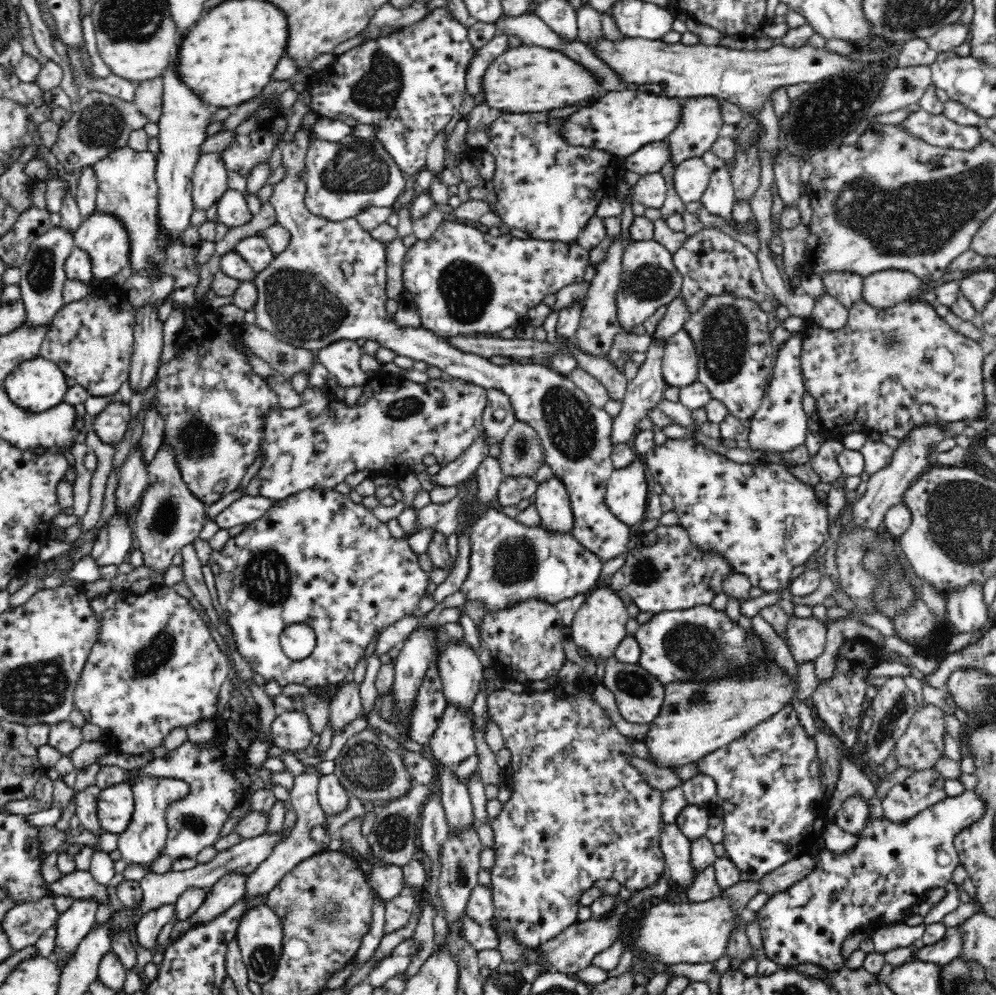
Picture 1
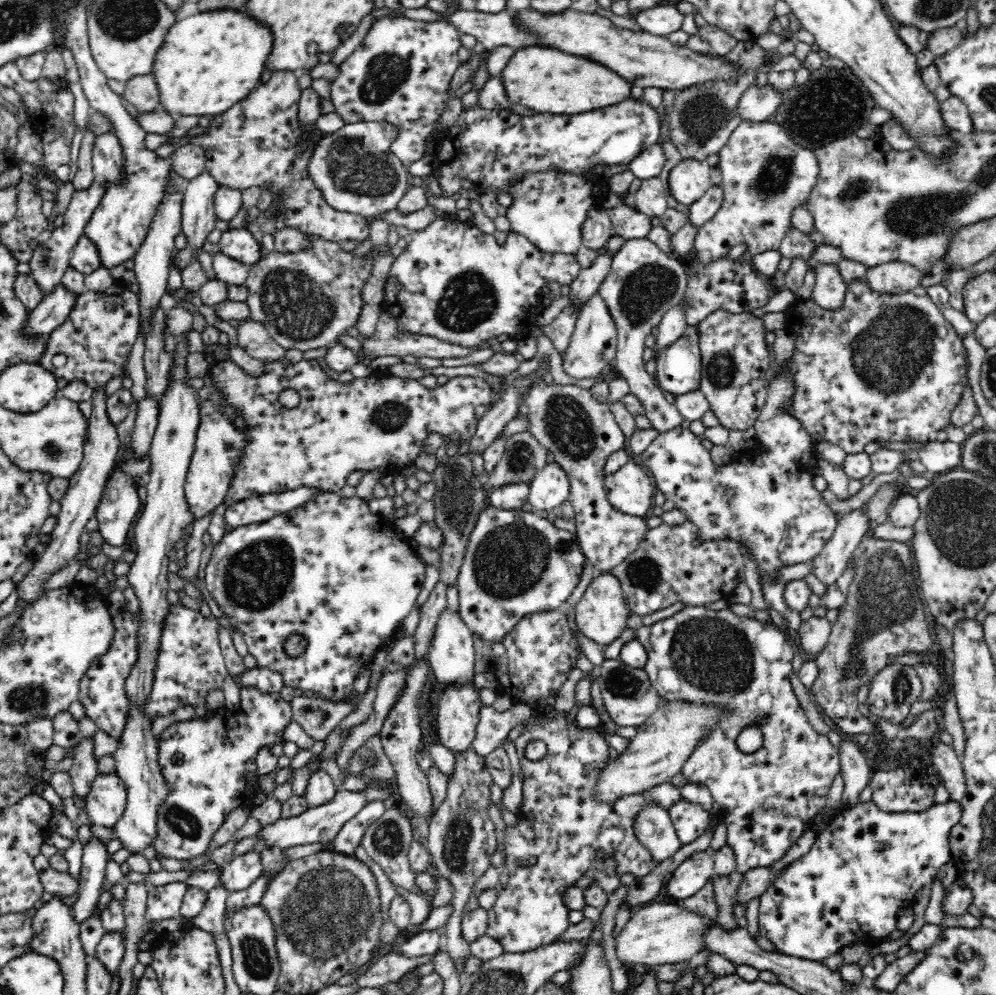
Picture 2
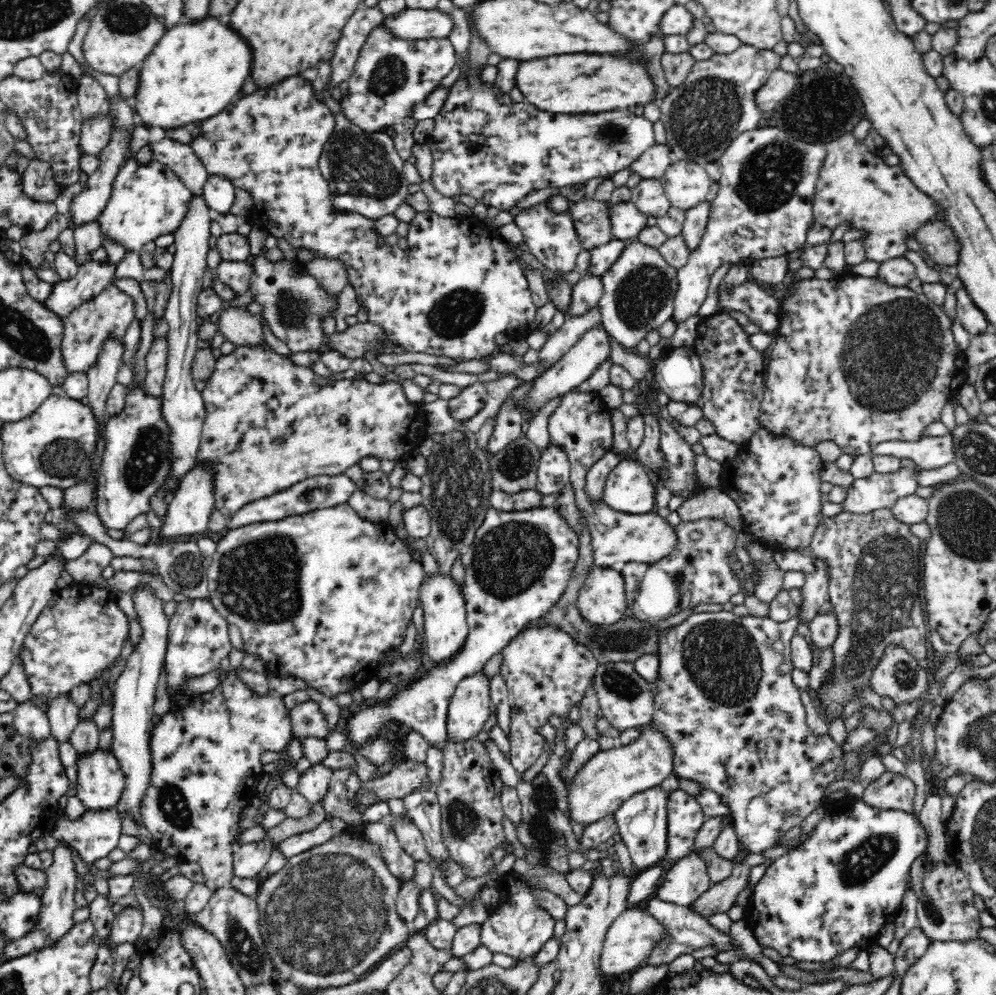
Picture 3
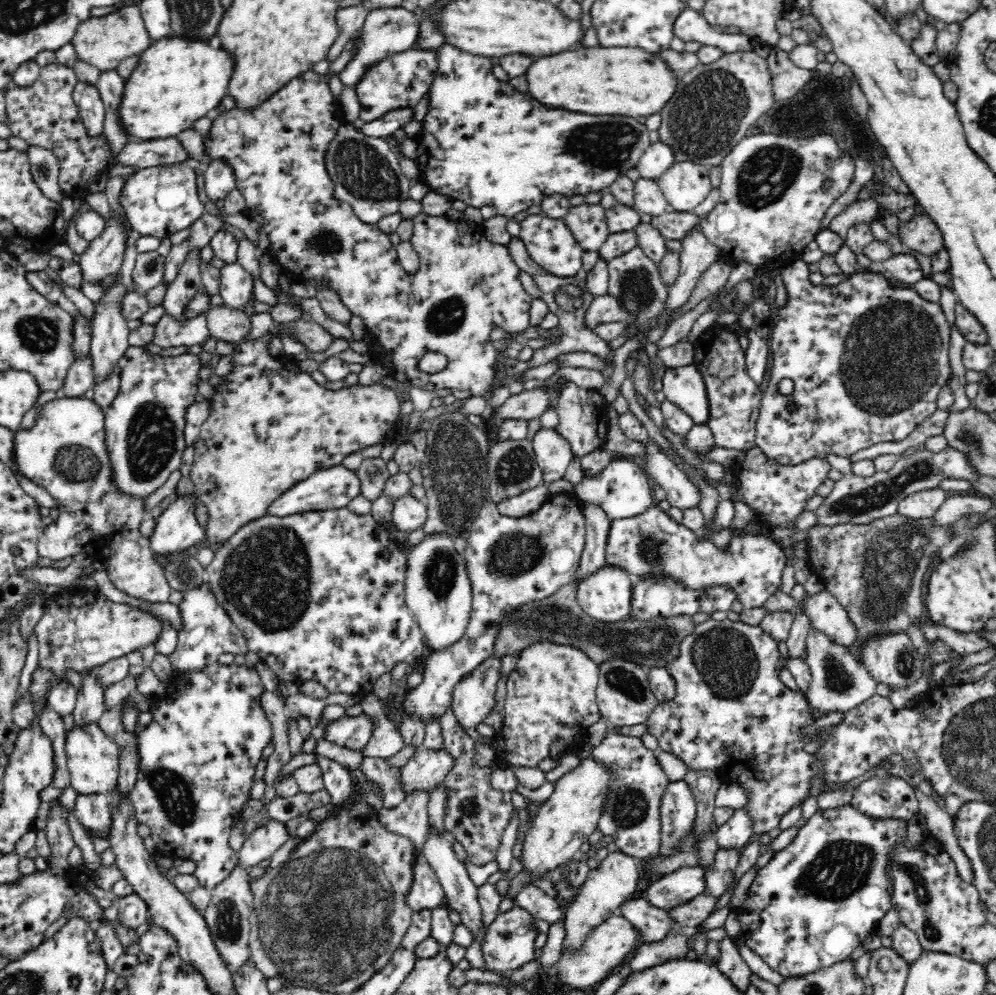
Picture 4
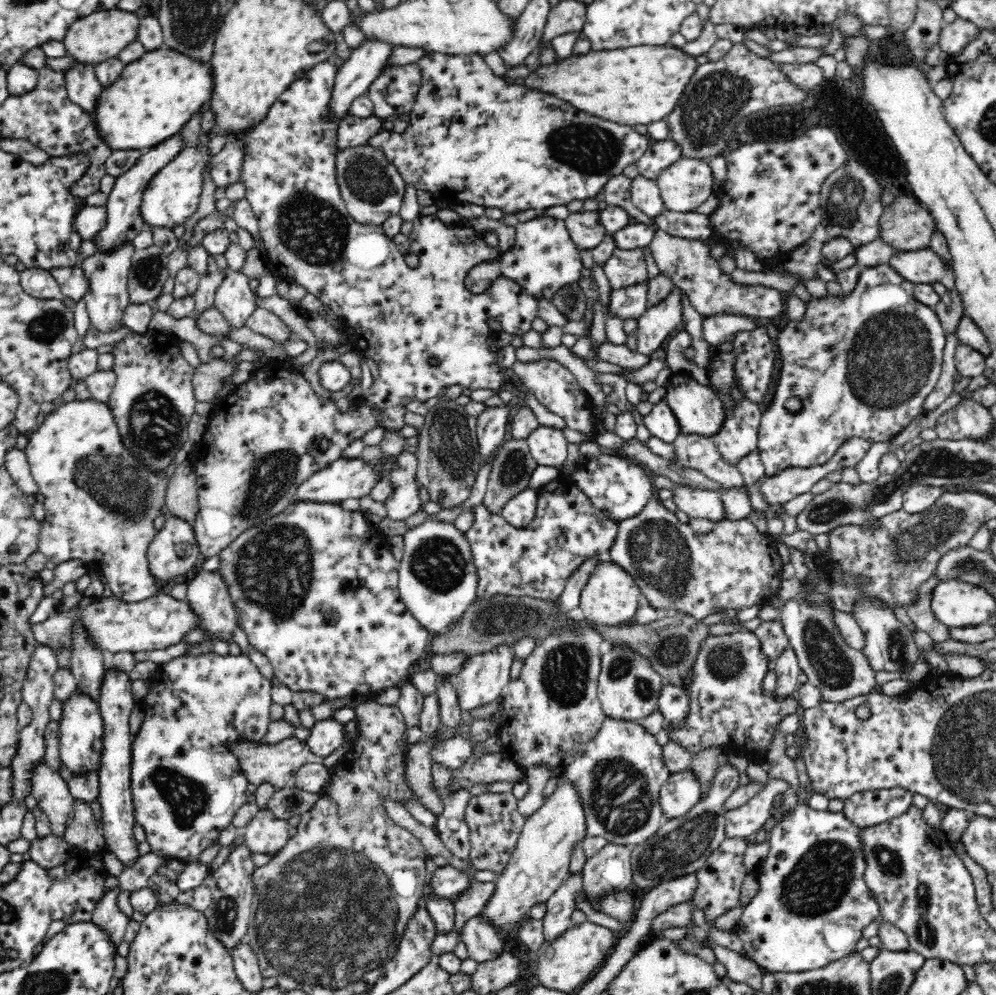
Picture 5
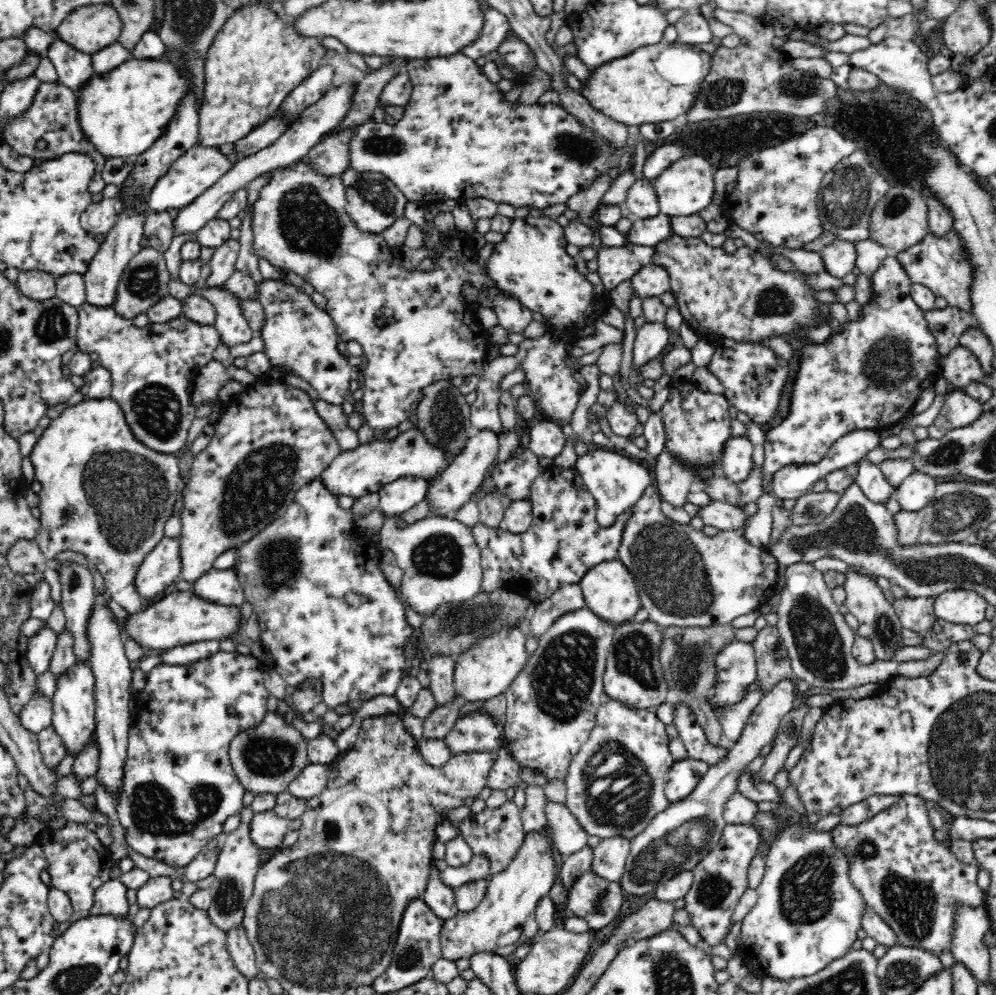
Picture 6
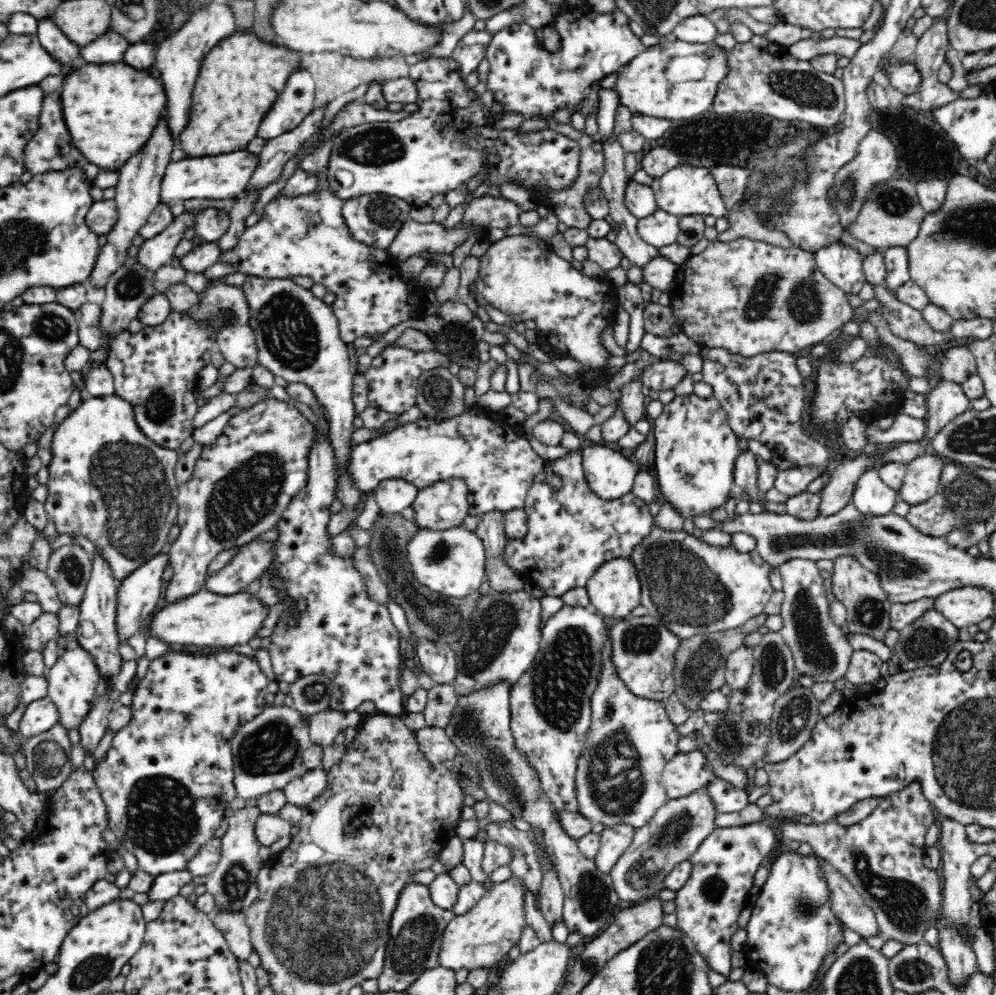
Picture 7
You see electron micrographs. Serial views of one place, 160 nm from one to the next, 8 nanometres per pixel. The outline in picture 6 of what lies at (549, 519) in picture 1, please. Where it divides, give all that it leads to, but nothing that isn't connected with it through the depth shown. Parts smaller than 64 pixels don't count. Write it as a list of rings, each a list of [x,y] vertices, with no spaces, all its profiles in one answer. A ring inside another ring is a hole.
[[[541,420],[529,431],[529,450],[545,463],[551,462],[555,456],[558,456],[566,444],[567,438],[564,435],[563,428],[554,420]]]

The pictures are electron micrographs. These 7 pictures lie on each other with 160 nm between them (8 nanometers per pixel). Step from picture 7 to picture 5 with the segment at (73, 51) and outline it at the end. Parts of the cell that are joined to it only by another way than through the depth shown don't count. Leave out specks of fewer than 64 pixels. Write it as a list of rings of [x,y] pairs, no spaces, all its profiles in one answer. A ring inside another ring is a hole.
[[[75,60],[71,68],[63,72],[63,80],[69,99],[92,115],[96,108],[96,100],[103,88],[95,75],[94,66]]]

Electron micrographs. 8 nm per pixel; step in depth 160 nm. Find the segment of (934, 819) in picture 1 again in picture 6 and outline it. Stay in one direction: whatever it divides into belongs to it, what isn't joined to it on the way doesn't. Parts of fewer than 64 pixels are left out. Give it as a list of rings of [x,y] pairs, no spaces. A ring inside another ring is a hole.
[[[742,770],[736,790],[724,802],[727,824],[751,825],[758,812],[757,801],[768,801],[788,816],[788,824],[770,846],[765,857],[765,873],[757,888],[758,901],[742,921],[738,956],[756,976],[773,979],[799,979],[815,975],[834,960],[845,956],[857,940],[861,915],[867,905],[852,887],[846,855],[832,844],[828,831],[804,829],[805,821],[796,818],[780,804],[773,783],[760,782],[751,771]]]

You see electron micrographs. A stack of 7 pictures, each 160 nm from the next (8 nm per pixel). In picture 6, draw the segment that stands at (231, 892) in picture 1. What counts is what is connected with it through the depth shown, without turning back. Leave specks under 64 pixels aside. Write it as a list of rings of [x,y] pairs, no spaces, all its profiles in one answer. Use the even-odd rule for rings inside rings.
[[[273,810],[259,812],[252,817],[250,836],[260,849],[270,848],[275,851],[282,844],[282,839],[288,827],[289,820],[278,816]]]

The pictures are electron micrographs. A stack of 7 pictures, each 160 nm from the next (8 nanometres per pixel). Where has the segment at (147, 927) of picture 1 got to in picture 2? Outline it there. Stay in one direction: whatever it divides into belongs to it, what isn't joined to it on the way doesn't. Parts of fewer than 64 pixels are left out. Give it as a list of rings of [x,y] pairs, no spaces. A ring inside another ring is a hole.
[[[184,881],[164,886],[150,886],[147,890],[146,923],[158,922],[181,915],[181,907],[189,886]]]

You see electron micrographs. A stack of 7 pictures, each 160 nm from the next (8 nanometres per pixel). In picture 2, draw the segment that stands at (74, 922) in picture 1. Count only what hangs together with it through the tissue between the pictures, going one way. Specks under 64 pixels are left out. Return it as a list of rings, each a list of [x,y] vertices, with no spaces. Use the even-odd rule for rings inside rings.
[[[93,835],[86,844],[82,844],[81,878],[77,892],[80,896],[73,906],[78,925],[93,916],[95,903],[99,900],[104,870],[110,860],[108,844]]]

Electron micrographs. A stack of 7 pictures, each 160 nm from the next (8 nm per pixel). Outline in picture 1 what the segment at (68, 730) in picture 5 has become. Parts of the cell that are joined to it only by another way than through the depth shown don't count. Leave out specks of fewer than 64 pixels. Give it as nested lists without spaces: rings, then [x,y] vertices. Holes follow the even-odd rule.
[[[128,782],[112,784],[100,790],[96,802],[96,816],[103,830],[120,834],[132,820],[134,795]]]

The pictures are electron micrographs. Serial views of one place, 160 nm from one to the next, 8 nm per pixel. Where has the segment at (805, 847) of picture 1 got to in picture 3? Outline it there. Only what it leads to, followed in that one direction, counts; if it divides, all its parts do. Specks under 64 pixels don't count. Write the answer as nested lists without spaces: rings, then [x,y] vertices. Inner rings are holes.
[[[721,611],[716,613],[694,613],[689,619],[678,626],[663,632],[659,648],[659,673],[660,678],[656,682],[655,711],[651,722],[647,725],[652,731],[664,735],[672,745],[673,770],[680,779],[695,780],[703,784],[706,789],[713,790],[730,807],[731,820],[733,820],[743,854],[760,854],[770,848],[774,848],[780,837],[784,837],[790,828],[798,826],[810,812],[823,802],[824,790],[830,782],[836,780],[838,770],[841,768],[843,758],[842,748],[828,734],[814,736],[806,723],[806,708],[802,703],[801,691],[792,681],[792,656],[790,655],[790,640],[796,634],[798,617],[794,615],[786,622],[774,622],[770,617],[757,617],[748,615],[739,617],[733,611]]]

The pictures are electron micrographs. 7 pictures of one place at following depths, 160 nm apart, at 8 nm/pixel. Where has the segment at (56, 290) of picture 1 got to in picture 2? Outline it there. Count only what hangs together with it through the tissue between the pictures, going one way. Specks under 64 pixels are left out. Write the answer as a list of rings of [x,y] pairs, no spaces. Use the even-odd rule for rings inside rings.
[[[94,180],[86,190],[75,190],[63,216],[62,226],[54,229],[50,238],[49,236],[48,239],[44,238],[44,242],[40,243],[39,247],[33,252],[32,258],[29,260],[31,268],[29,274],[39,284],[43,296],[52,292],[56,284],[61,283],[62,274],[66,272],[66,268],[69,266],[72,249],[76,246],[82,234],[85,234],[86,225],[90,222],[96,208],[101,204],[107,188],[108,186],[105,186],[103,182]]]

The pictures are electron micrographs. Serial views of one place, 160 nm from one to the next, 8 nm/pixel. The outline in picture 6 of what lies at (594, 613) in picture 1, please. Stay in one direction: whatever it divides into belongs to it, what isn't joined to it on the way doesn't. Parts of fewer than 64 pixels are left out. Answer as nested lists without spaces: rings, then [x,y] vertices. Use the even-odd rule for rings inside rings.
[[[618,559],[604,561],[591,568],[579,582],[586,607],[606,622],[626,623],[640,610],[641,600],[628,567]]]

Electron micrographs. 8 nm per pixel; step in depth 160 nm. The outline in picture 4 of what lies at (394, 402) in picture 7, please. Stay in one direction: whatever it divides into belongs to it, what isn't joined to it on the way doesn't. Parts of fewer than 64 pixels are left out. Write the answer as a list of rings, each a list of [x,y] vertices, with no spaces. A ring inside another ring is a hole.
[[[309,71],[300,77],[289,80],[278,92],[275,92],[266,102],[256,107],[255,110],[244,111],[234,107],[228,112],[213,117],[209,137],[205,143],[210,158],[213,160],[223,158],[234,169],[237,188],[240,189],[245,199],[244,213],[249,216],[250,220],[258,222],[259,230],[267,234],[270,240],[268,252],[273,262],[276,262],[281,267],[281,274],[290,277],[292,280],[298,279],[308,283],[314,281],[315,284],[313,286],[316,286],[316,288],[324,285],[336,292],[340,300],[346,305],[346,308],[353,314],[354,321],[358,318],[362,320],[363,330],[361,332],[368,336],[369,342],[367,344],[370,348],[368,352],[377,356],[380,366],[388,369],[388,376],[398,380],[398,382],[430,392],[436,392],[442,390],[442,388],[456,388],[458,390],[470,390],[473,396],[484,397],[490,395],[492,388],[494,388],[494,382],[497,382],[500,377],[500,367],[496,362],[498,350],[490,341],[492,329],[495,326],[500,326],[507,333],[517,334],[530,327],[528,312],[533,298],[519,279],[520,267],[512,260],[506,245],[496,244],[486,239],[483,235],[482,225],[468,224],[466,222],[453,223],[445,215],[432,216],[422,212],[411,219],[413,221],[413,234],[409,239],[413,249],[418,253],[419,269],[414,274],[406,273],[402,265],[400,265],[400,261],[398,261],[396,247],[390,243],[389,235],[382,232],[377,223],[366,224],[362,222],[347,203],[341,203],[336,199],[336,194],[334,194],[335,186],[326,168],[326,156],[331,142],[335,139],[338,129],[342,126],[342,122],[345,122],[345,118],[338,99],[332,95],[328,87],[328,77]],[[430,351],[442,352],[442,354],[447,356],[448,363],[438,374],[427,373],[418,366],[422,356]]]

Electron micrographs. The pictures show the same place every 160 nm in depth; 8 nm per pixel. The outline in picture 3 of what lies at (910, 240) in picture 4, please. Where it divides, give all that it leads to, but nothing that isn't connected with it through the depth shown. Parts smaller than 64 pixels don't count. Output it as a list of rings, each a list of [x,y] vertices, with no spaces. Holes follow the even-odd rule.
[[[941,220],[928,221],[922,224],[914,234],[921,252],[933,263],[955,266],[960,256],[960,243],[954,231]]]

